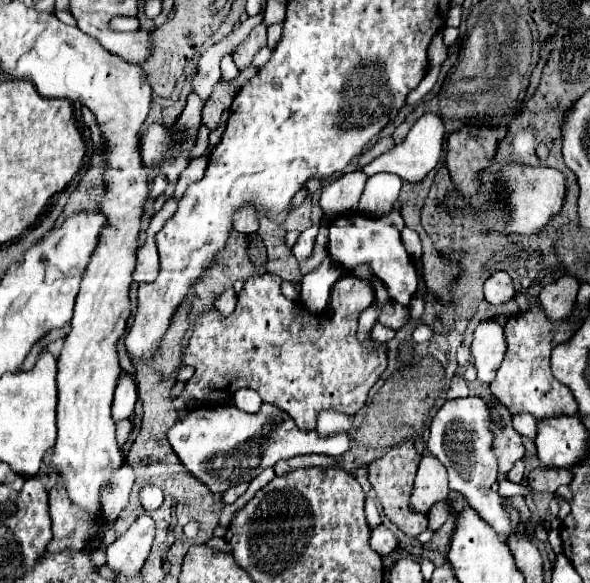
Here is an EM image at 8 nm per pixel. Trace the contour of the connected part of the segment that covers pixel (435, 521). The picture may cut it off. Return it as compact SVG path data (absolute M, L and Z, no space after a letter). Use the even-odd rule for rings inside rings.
M446 499L434 503L434 507L428 511L428 521L430 521L430 527L432 531L438 531L442 527L442 523L448 519L450 515L450 503Z

